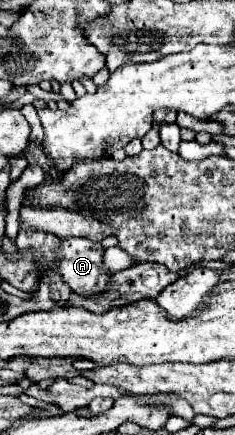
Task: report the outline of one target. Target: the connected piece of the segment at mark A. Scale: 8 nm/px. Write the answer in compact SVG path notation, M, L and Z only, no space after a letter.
M67 238L59 242L59 254L55 258L59 276L79 296L99 296L107 290L113 272L103 264L105 248L101 242L87 238Z

